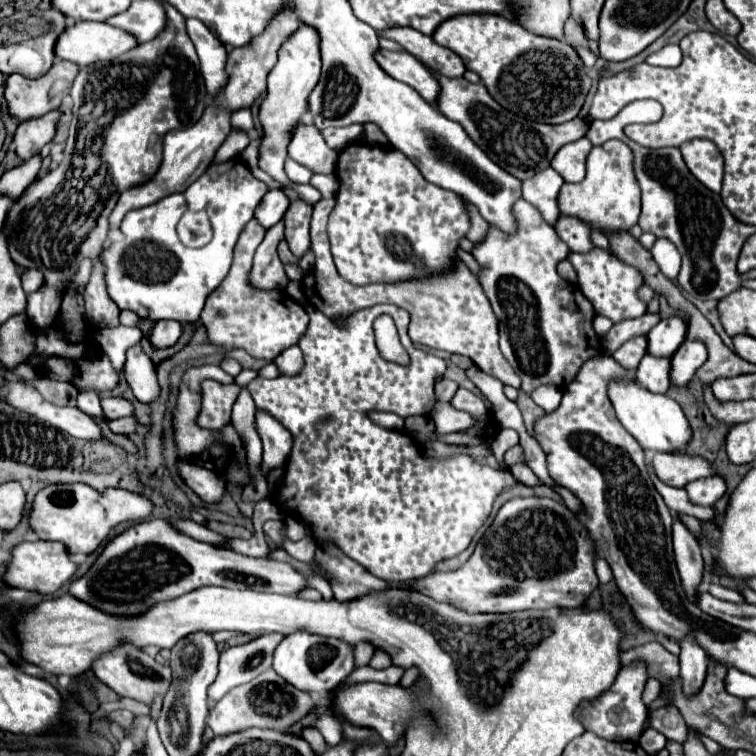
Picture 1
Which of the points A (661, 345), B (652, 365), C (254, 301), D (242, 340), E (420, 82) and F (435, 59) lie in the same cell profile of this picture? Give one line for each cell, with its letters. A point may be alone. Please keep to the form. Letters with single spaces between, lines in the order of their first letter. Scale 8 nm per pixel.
A
B
C D
E
F

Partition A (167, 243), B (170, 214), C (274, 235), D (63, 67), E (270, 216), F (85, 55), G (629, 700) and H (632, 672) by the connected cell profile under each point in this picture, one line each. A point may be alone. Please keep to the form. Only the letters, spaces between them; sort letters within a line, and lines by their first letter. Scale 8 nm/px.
A B
C
D
E
F
G H

